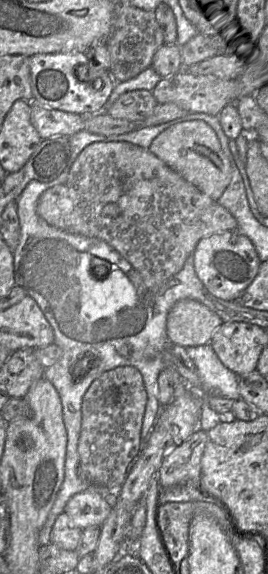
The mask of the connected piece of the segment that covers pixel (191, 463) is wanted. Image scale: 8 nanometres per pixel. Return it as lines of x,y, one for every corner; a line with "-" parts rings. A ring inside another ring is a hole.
197,429
181,445
170,450
164,457
157,472
161,490
158,496
158,505
168,502
206,501
216,504
216,498
204,493
200,487
201,459
207,442
207,433

